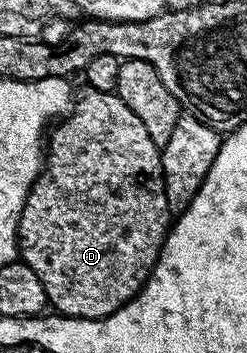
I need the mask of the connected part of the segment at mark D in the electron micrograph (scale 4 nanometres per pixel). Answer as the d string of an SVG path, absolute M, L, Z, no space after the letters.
M95 89L86 91L82 98L77 98L72 112L65 119L59 120L49 130L48 144L44 149L44 168L34 180L28 199L22 208L18 220L18 252L20 260L32 271L36 271L36 279L44 283L46 300L54 305L59 314L64 317L79 317L80 319L100 319L112 315L124 303L131 301L141 291L143 283L150 277L162 244L166 242L166 234L172 224L172 214L168 207L168 199L164 195L164 179L162 178L162 154L160 146L148 139L148 131L144 123L118 98L117 93L101 93Z

